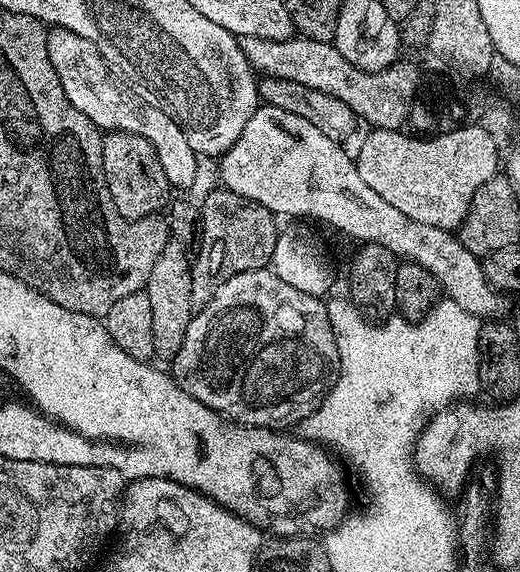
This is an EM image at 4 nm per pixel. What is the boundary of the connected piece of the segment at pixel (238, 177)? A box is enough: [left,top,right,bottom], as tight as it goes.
[220,104,502,320]

